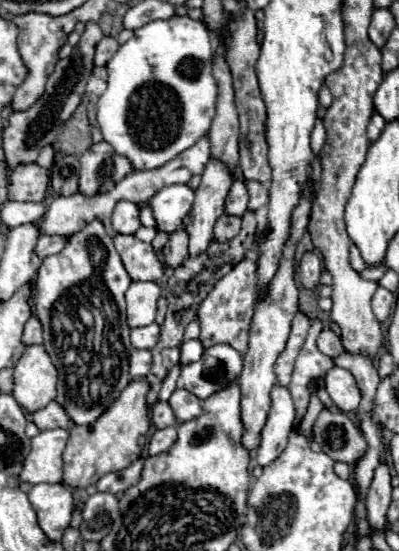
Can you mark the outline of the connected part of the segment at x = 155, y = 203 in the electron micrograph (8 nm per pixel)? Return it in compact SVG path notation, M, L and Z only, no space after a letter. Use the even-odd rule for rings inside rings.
M166 186L154 198L150 198L148 206L154 210L154 218L158 222L158 230L178 230L184 224L184 216L190 212L194 200L194 190L188 186Z

